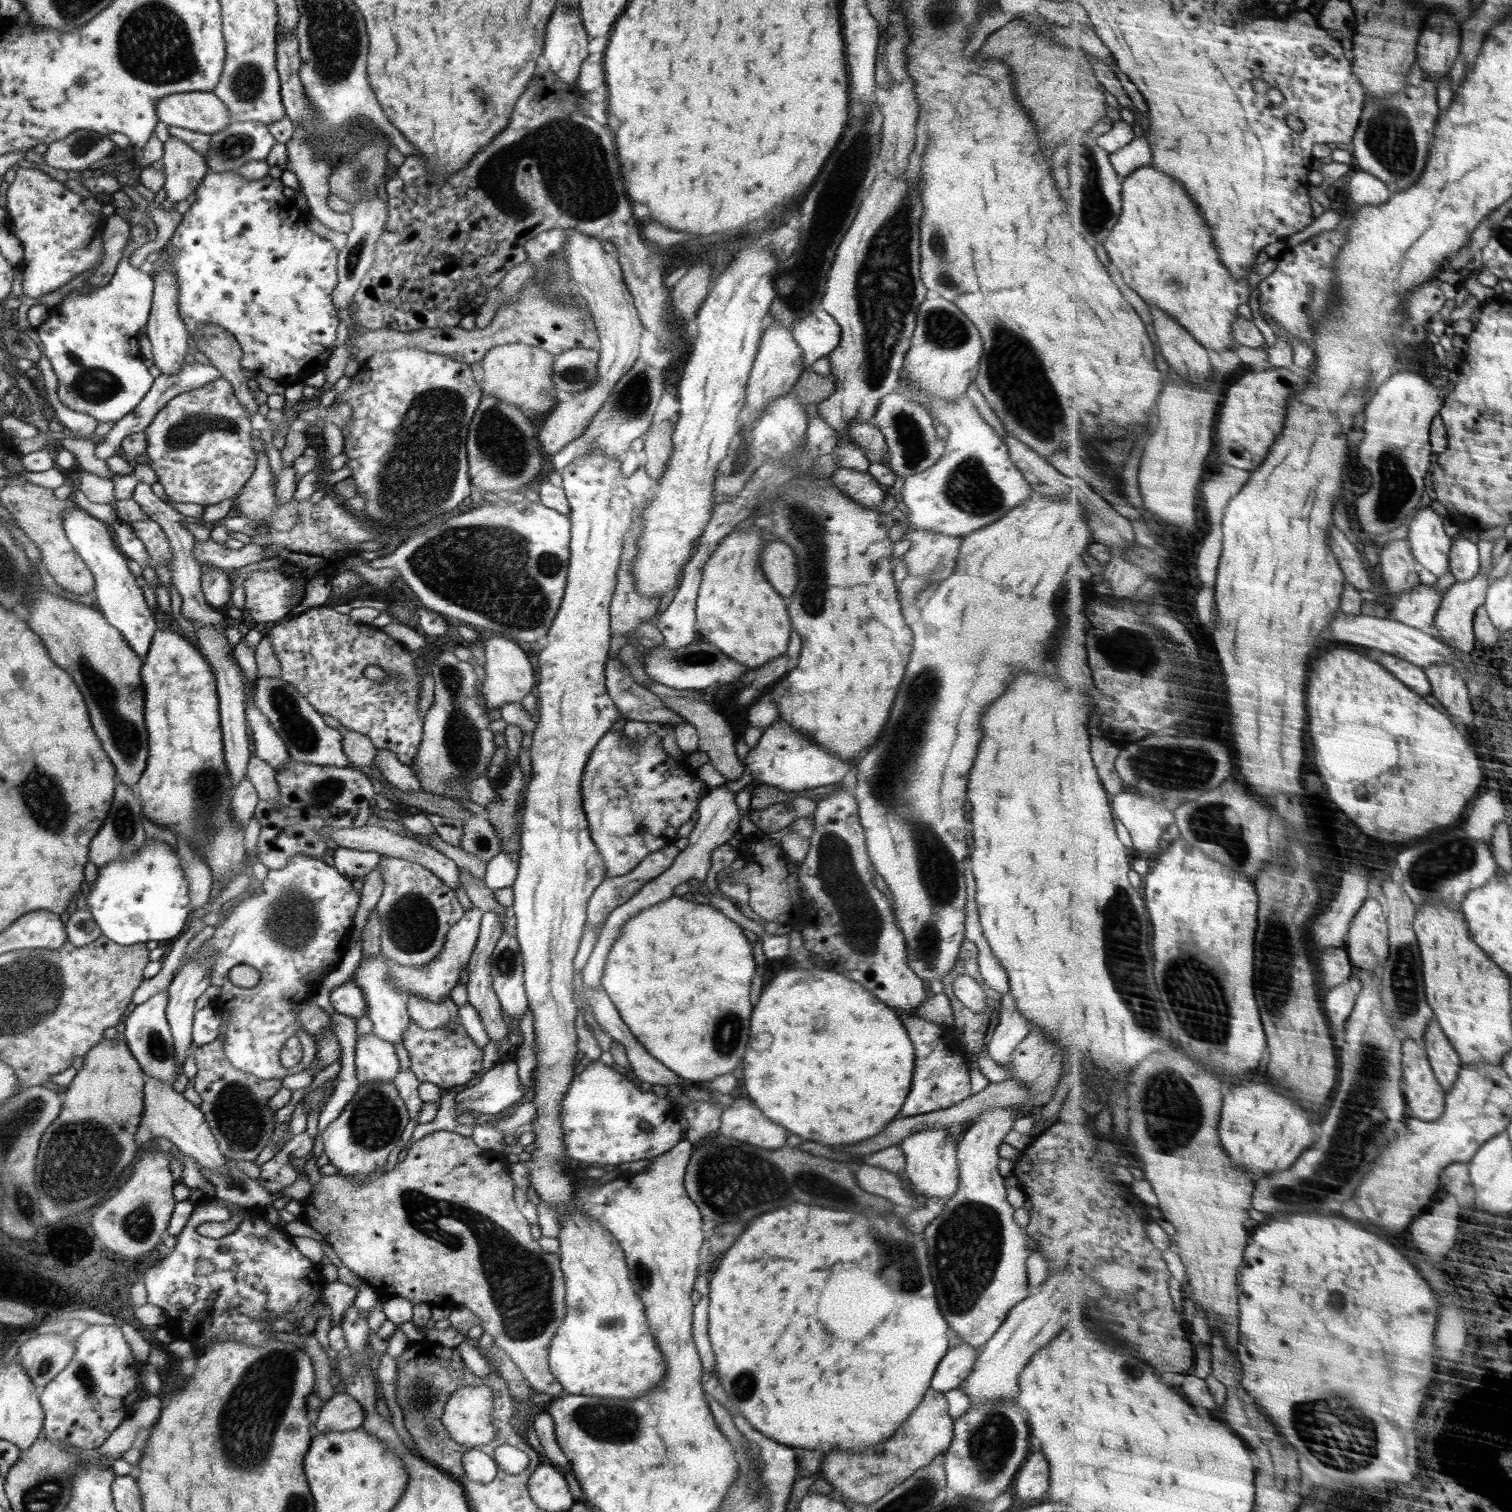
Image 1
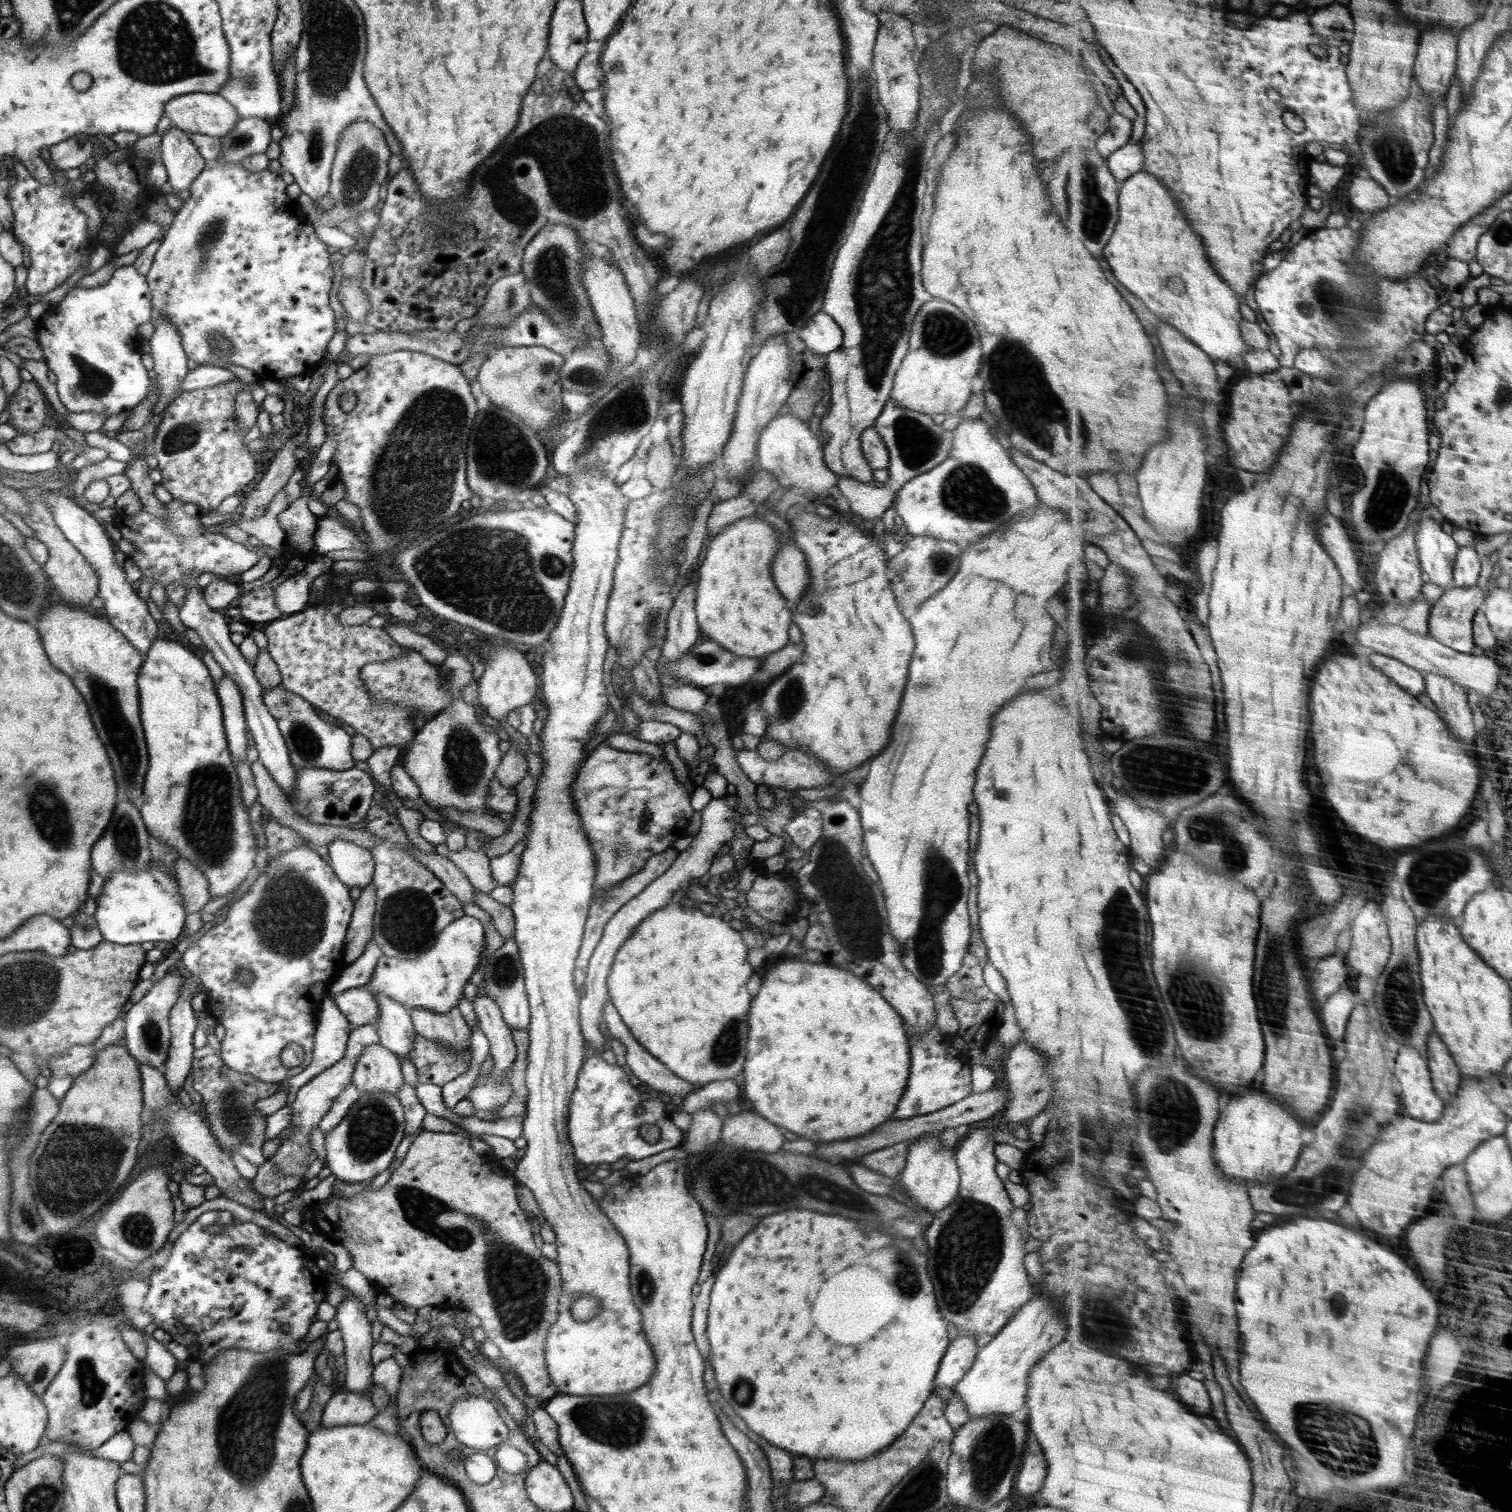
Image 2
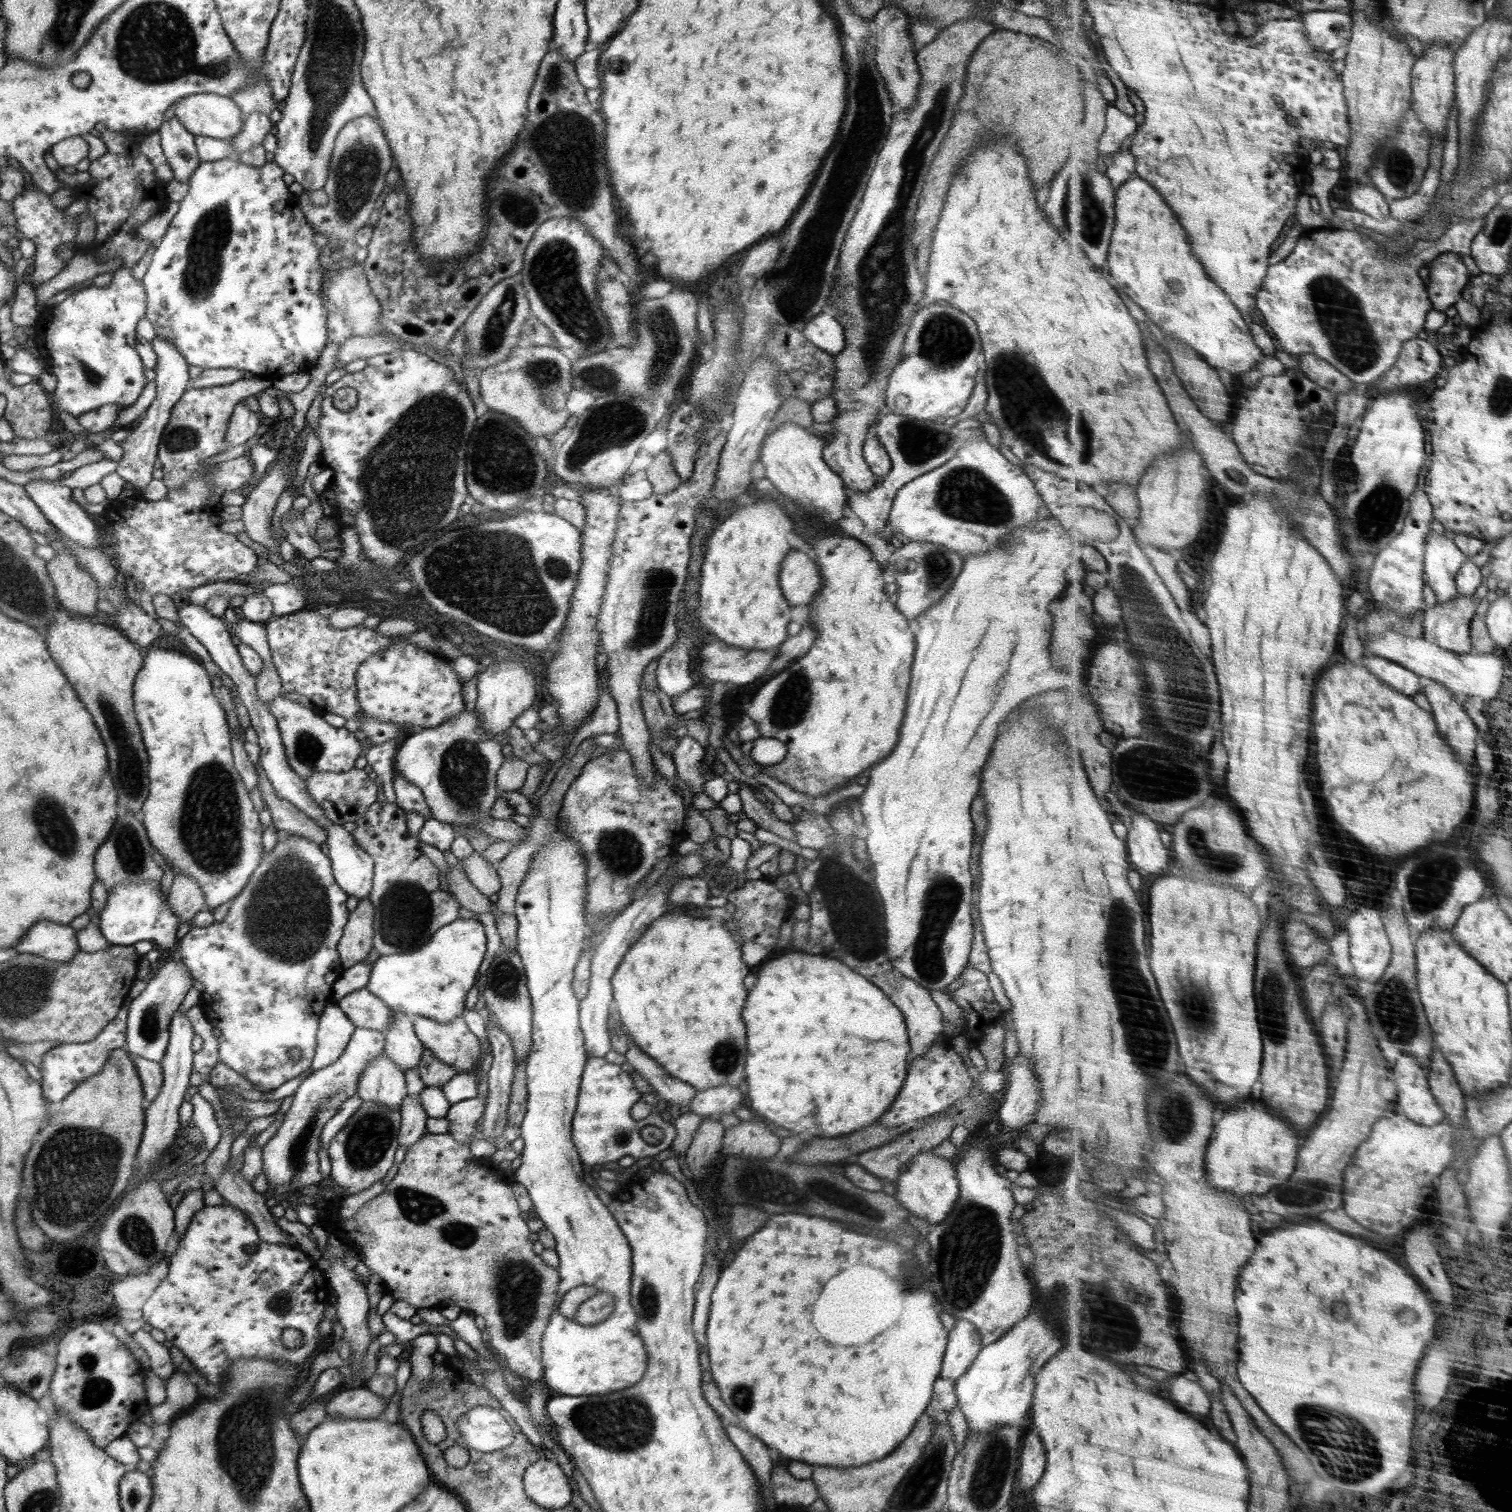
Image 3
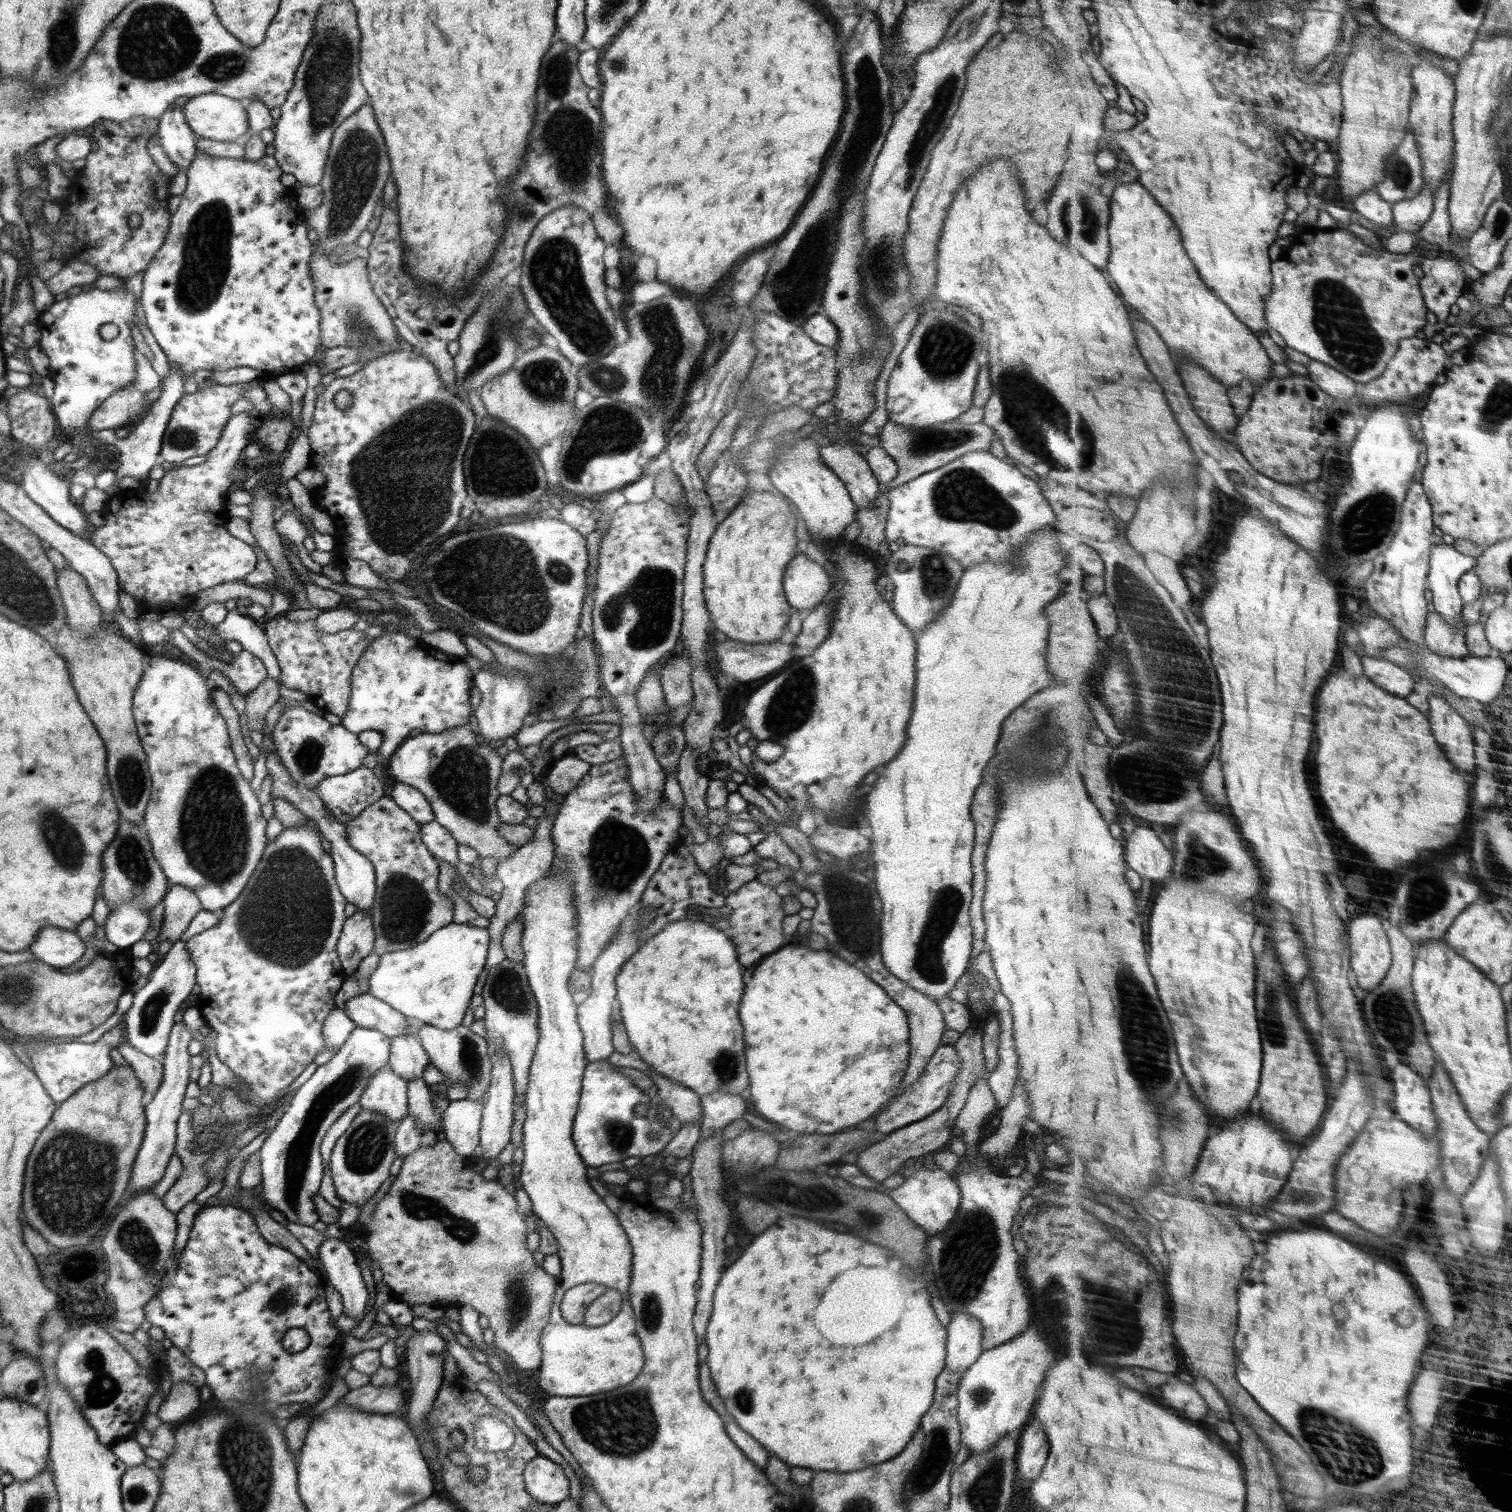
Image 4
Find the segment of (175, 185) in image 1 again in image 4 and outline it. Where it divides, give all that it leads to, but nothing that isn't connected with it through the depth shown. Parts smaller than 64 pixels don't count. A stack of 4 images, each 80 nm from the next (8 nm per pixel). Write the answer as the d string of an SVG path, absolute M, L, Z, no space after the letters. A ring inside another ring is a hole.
M168 107L158 121L157 137L168 158L179 170L187 170L197 151L197 136L186 122L183 108Z

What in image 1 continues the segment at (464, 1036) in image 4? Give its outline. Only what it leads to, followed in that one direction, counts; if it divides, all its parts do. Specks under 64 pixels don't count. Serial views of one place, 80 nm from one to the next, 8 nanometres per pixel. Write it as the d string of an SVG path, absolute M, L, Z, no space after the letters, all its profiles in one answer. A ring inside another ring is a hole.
M408 995L407 1011L411 1020L424 1030L436 1030L459 1022L459 1008L450 996L434 1003L420 995Z

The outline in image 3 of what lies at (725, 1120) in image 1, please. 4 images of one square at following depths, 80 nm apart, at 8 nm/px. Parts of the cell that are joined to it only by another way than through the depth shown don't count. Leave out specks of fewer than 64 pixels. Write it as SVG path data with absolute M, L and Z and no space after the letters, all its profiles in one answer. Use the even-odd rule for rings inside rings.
M758 1117L756 1121L741 1120L738 1126L726 1130L721 1156L743 1156L762 1160L775 1157L780 1150L783 1134L774 1134L771 1124L762 1118Z

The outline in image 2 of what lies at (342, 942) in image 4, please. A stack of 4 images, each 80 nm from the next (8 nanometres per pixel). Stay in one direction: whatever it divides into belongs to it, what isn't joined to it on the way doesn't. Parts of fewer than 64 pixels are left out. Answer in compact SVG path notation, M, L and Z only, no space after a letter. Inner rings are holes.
M370 882L362 889L360 897L354 903L354 911L348 926L348 934L342 947L343 961L349 965L363 953L368 941L373 938L373 919L376 904L376 887Z

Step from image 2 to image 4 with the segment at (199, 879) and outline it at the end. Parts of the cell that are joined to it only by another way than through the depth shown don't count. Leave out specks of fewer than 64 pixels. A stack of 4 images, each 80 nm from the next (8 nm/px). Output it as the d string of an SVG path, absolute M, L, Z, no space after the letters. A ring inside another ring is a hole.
M170 885L162 902L164 903L162 935L175 943L203 908L200 899L192 890L180 885Z

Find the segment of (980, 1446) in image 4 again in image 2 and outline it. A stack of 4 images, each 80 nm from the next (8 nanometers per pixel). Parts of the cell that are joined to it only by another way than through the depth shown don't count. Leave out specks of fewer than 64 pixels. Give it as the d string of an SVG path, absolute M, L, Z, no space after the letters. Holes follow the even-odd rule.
M1042 1298L1030 1299L1010 1319L1008 1324L992 1338L988 1345L977 1351L972 1367L960 1379L953 1391L960 1395L966 1405L969 1416L985 1416L985 1414L1008 1414L1018 1412L1026 1402L1028 1392L1028 1374L1049 1350L1052 1350L1066 1330L1066 1320L1054 1312L1052 1302Z

